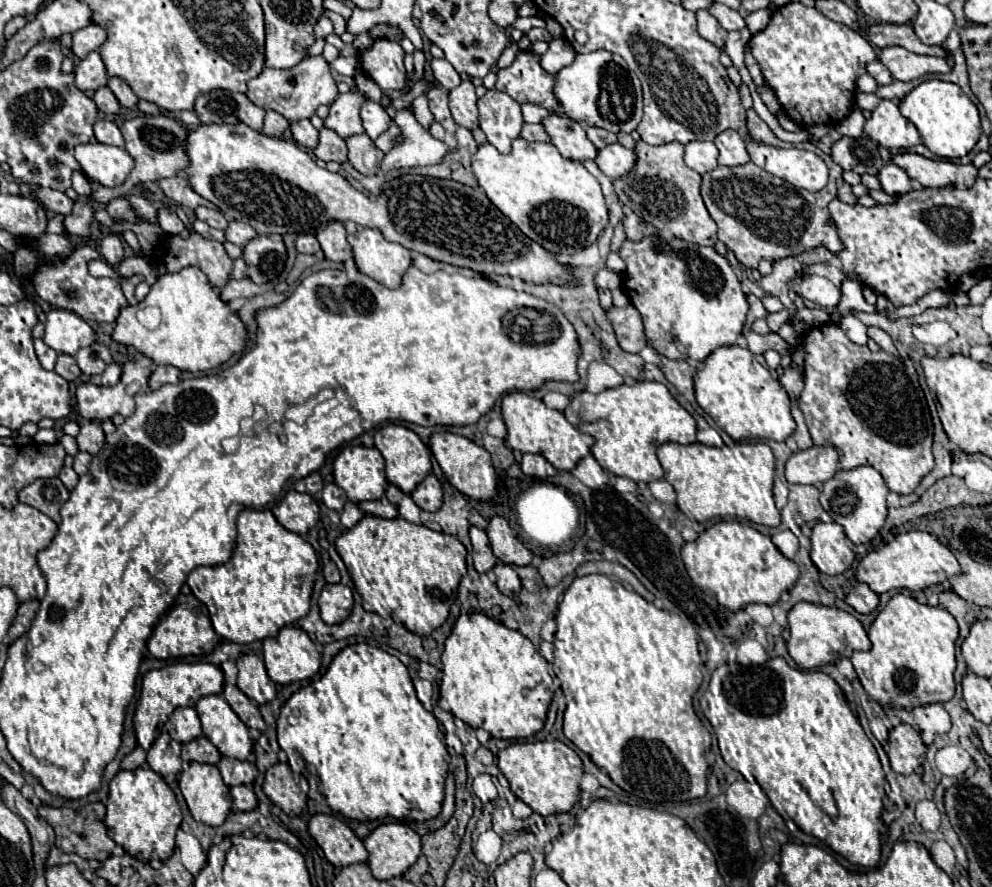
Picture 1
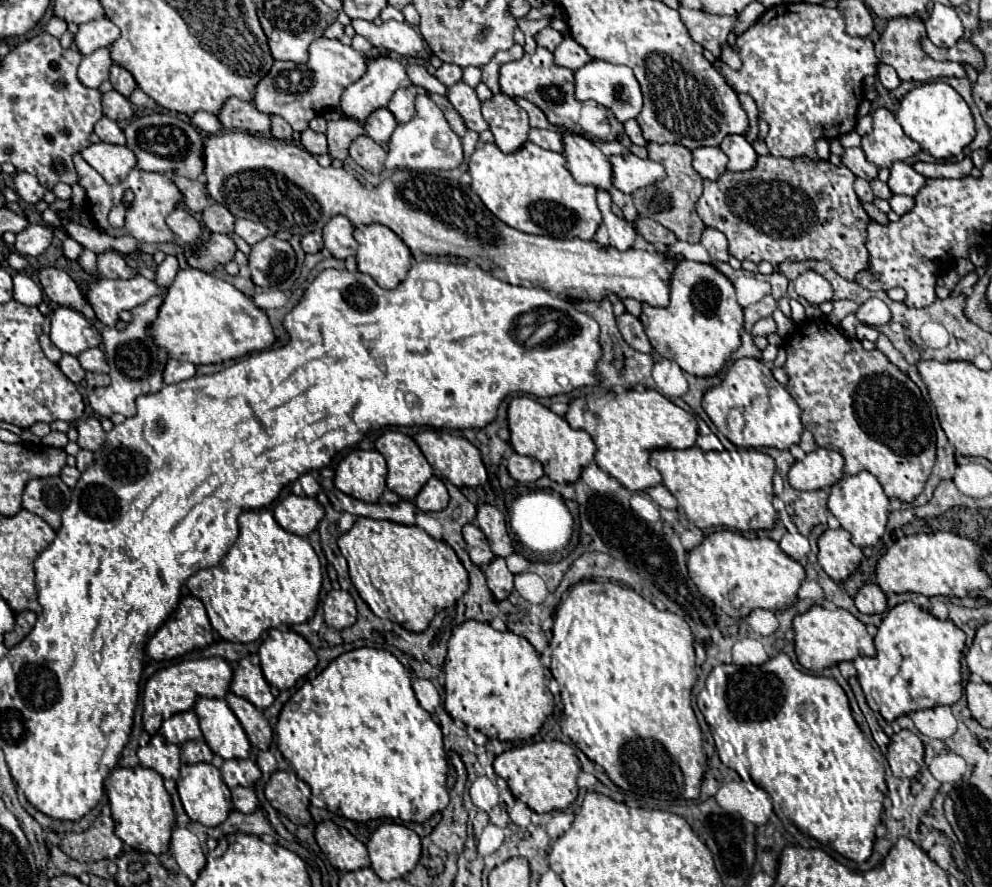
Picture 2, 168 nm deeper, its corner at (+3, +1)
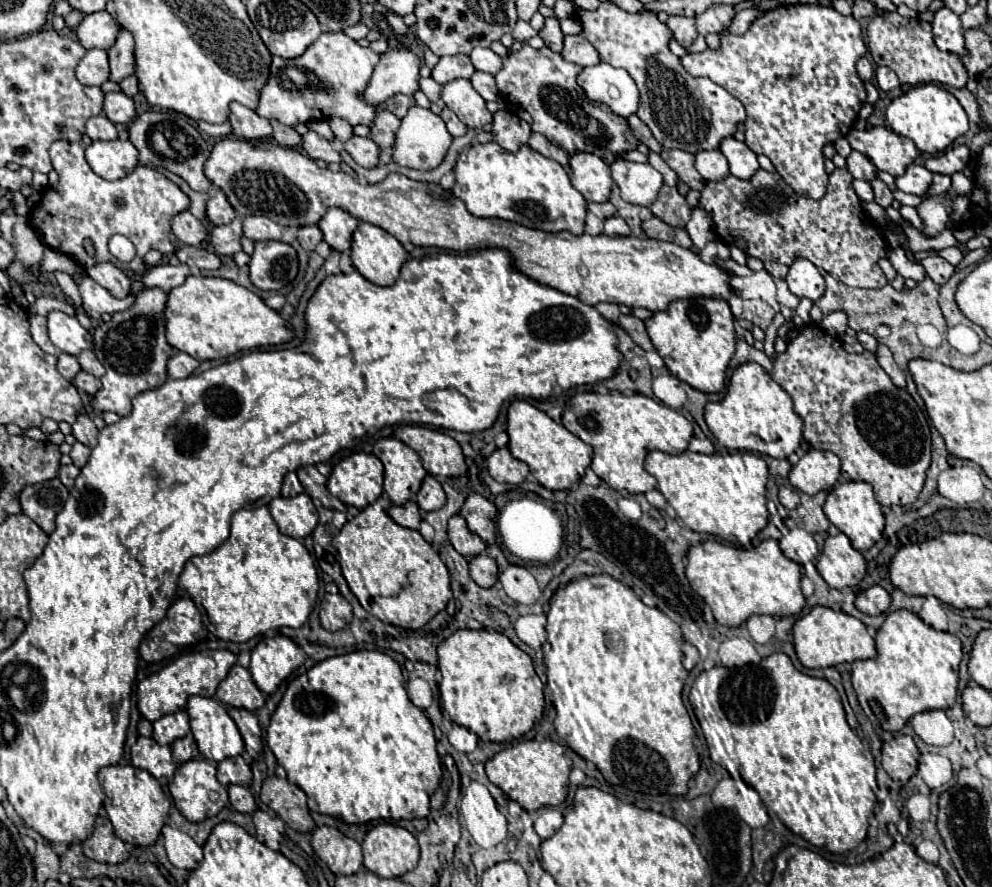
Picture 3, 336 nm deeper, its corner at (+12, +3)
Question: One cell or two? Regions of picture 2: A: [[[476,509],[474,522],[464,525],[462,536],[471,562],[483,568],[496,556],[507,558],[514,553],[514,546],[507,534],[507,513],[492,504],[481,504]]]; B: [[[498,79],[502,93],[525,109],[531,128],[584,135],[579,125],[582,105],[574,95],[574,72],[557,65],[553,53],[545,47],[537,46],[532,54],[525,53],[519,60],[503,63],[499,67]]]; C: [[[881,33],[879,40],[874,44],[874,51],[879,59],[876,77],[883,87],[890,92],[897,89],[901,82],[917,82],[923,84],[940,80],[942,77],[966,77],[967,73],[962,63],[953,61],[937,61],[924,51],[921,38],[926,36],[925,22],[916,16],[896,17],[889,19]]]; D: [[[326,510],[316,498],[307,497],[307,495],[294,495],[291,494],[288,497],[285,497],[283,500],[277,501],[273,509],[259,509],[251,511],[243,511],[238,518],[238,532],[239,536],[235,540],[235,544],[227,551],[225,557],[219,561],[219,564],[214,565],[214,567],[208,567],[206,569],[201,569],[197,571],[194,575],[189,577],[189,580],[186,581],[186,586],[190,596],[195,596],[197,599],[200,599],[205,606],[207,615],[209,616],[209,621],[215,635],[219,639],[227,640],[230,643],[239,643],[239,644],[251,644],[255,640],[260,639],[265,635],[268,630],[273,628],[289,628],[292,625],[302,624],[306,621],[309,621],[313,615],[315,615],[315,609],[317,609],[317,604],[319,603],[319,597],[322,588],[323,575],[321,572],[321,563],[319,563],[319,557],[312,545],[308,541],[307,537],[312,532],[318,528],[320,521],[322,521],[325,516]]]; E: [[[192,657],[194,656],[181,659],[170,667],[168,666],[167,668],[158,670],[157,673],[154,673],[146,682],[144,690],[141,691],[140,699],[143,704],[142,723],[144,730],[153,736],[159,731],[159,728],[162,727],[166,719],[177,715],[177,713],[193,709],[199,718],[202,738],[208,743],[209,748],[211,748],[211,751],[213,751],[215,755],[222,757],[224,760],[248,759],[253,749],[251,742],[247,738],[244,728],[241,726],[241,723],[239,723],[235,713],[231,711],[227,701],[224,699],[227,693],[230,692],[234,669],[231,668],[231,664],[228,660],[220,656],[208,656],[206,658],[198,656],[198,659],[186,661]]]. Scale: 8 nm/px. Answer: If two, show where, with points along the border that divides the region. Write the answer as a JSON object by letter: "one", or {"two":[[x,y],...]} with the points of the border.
{"A":{"two":[[473,523],[487,539],[490,550],[495,556]]},"B":{"two":[[514,99],[522,97],[530,100],[551,123],[561,126],[568,131]]},"C":{"two":[[880,63],[888,64],[901,81]]},"D":{"two":[[272,509],[271,512],[274,519],[282,527],[306,538]]},"E":{"two":[[223,698],[201,696],[194,703],[193,708]]}}

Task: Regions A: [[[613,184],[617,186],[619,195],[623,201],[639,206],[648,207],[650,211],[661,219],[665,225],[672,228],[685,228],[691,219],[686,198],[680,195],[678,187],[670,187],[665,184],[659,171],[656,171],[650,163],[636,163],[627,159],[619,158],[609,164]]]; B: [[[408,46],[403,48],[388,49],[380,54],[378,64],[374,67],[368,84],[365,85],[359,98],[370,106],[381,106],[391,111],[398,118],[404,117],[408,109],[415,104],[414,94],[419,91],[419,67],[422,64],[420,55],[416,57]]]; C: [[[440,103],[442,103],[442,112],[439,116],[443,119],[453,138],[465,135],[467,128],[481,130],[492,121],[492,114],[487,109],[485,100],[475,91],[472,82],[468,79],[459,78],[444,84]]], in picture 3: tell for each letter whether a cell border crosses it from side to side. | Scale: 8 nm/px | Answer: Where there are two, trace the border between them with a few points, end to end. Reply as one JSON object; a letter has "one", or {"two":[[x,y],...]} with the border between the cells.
{"A":{"two":[[664,183],[653,201],[647,206]]},"B":{"two":[[413,96],[407,93],[392,94],[379,105]]},"C":{"two":[[442,105],[446,105],[467,127]]}}

